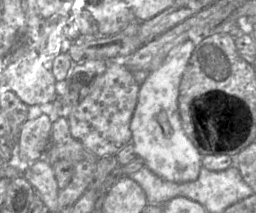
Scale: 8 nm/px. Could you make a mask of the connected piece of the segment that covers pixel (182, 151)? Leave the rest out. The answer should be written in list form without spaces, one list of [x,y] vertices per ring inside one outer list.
[[[187,39],[173,47],[159,67],[148,70],[145,80],[139,85],[136,107],[130,121],[131,142],[137,157],[141,158],[145,167],[149,168],[153,173],[175,183],[195,181],[202,168],[201,159],[203,156],[185,134],[181,126],[178,107],[179,85],[194,48],[194,42]]]

